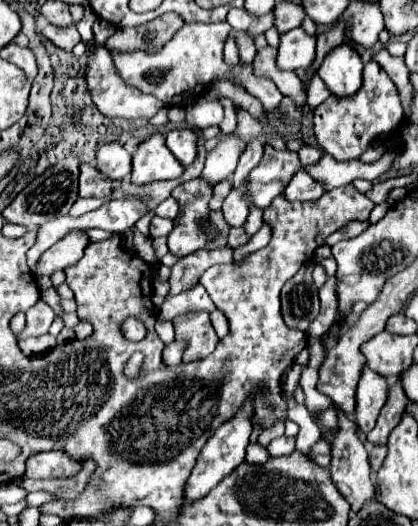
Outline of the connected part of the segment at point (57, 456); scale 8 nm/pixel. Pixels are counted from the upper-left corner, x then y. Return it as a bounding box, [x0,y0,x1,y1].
[27,450,81,480]

